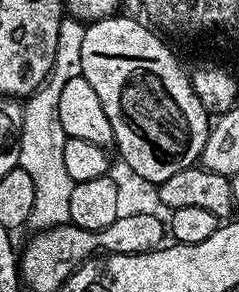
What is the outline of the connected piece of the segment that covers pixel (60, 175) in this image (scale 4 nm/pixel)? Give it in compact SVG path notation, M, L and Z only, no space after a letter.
M75 17L61 18L58 29L58 49L54 53L54 65L38 90L27 96L23 104L24 120L20 130L20 154L18 166L30 173L34 181L34 209L30 209L27 226L33 232L44 231L48 227L63 227L70 217L70 193L73 181L66 173L66 160L62 154L62 145L66 138L62 121L58 121L58 101L62 98L62 89L66 81L74 81L81 75L82 37L85 24Z

